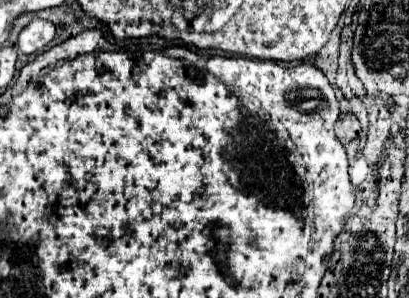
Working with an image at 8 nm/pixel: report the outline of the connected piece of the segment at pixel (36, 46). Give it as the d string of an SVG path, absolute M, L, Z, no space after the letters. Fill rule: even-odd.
M32 20L18 36L18 46L24 54L40 52L56 34L56 26L48 20Z

